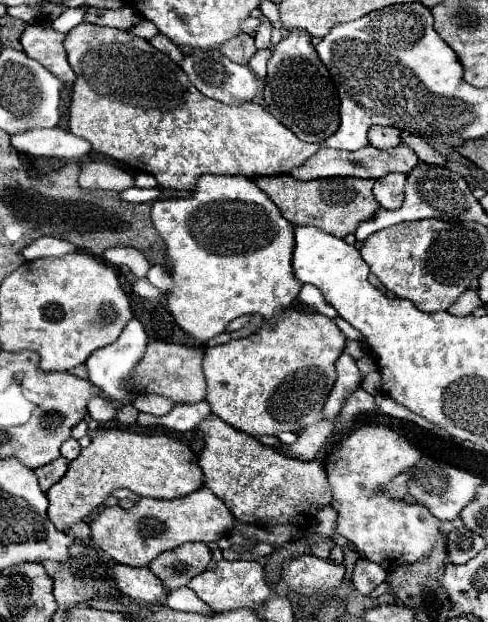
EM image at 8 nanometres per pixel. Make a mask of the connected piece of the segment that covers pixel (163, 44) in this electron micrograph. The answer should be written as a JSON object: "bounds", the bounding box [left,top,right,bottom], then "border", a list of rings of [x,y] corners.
{"bounds":[149,35,183,61],"border":[[[157,35],[157,37],[149,39],[149,43],[151,43],[153,47],[157,47],[159,51],[163,51],[165,55],[169,55],[173,61],[179,61],[179,57],[183,59],[183,53],[179,51],[179,47],[177,47],[171,39],[165,39],[163,35]]]}

